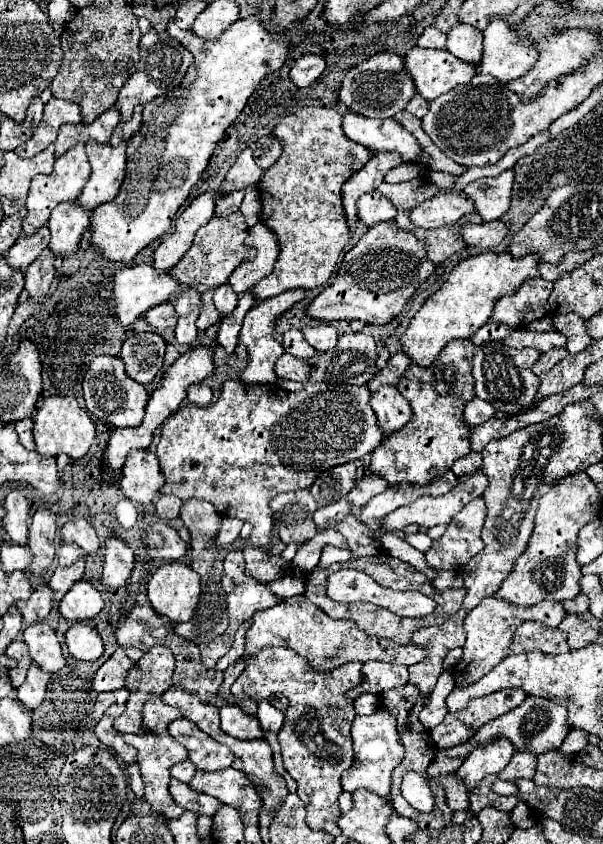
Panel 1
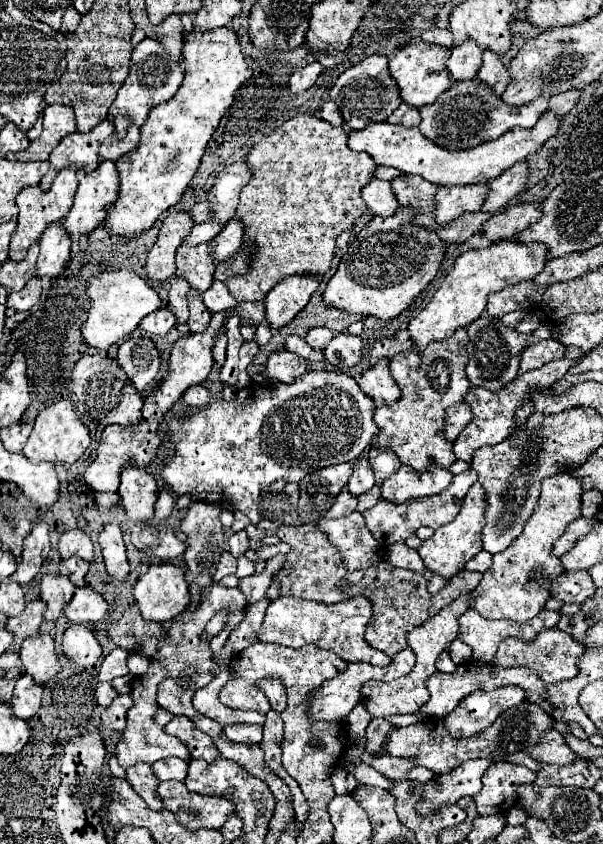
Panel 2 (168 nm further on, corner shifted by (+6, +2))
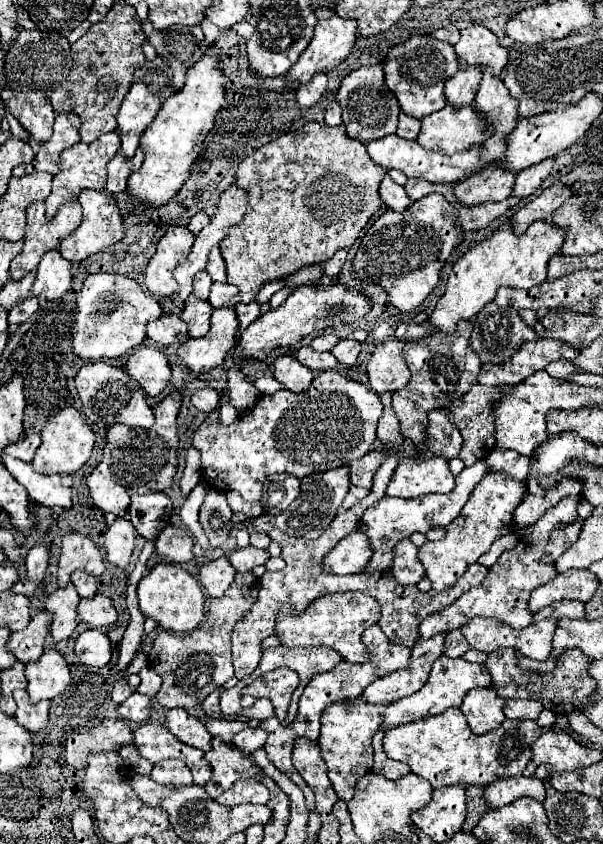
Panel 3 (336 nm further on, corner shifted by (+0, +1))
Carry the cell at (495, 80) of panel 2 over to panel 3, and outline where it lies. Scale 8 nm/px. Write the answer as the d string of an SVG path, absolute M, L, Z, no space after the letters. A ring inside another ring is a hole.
M486 69L474 107L488 123L488 137L482 141L484 161L496 161L500 153L504 153L504 137L516 127L518 101L508 93L506 85Z

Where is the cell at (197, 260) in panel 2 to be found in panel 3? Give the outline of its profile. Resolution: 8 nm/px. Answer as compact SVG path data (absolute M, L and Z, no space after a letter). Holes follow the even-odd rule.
M200 271L196 277L194 277L194 295L196 297L200 297L202 301L206 301L208 299L208 293L210 293L210 285L212 285L212 279L208 277L208 273L206 271Z

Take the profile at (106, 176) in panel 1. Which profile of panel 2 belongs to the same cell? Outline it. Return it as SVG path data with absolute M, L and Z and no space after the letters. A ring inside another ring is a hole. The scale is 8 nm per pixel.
M102 160L96 170L78 172L78 190L74 204L64 218L64 228L78 240L82 234L90 234L106 218L104 208L116 200L120 178L112 160Z

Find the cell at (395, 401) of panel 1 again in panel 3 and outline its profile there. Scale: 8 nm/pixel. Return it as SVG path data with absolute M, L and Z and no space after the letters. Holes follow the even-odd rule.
M390 337L374 349L368 363L370 389L374 393L400 391L410 381L410 369L406 367L406 361L402 357L404 345L406 341Z

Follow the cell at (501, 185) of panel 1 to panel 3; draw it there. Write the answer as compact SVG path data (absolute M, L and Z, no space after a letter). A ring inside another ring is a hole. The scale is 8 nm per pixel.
M554 157L548 159L548 161L540 161L540 165L532 165L532 167L524 169L524 173L518 173L512 195L516 195L516 197L530 197L530 195L534 195L538 191L538 187L550 175L552 167L554 167Z

